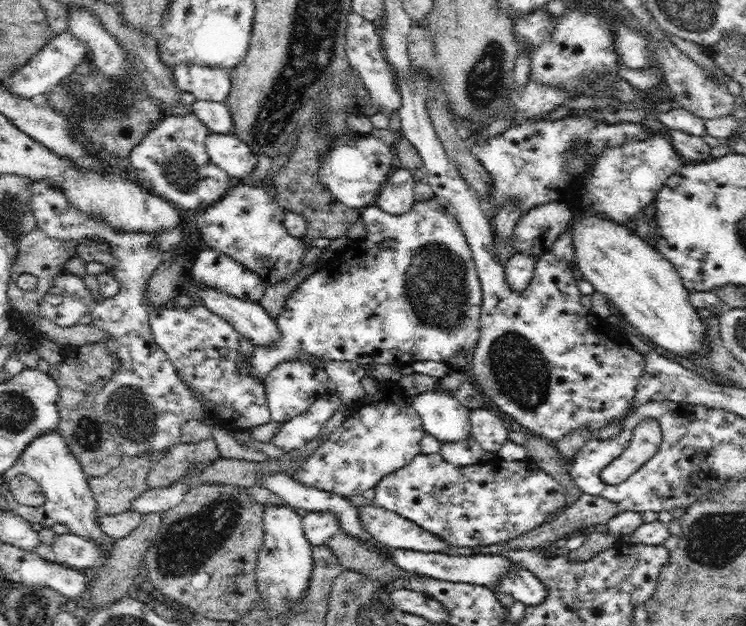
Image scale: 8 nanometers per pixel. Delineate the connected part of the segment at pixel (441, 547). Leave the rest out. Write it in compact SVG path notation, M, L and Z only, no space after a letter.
M370 502L359 506L361 527L379 544L418 552L444 552L450 548L441 538L407 518Z

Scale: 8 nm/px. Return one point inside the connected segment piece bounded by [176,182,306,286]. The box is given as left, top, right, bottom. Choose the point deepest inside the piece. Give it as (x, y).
(246, 224)

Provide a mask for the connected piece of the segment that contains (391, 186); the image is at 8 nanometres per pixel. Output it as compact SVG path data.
M400 167L382 185L375 204L386 213L399 215L407 213L414 200L415 180L409 169Z

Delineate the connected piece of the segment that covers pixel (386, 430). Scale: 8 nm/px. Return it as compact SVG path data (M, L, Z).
M392 406L386 410L358 410L354 416L350 414L328 439L301 462L292 479L323 491L330 491L343 497L362 495L365 490L374 488L386 474L390 474L406 466L415 456L420 454L420 442L425 430L420 415L408 406Z

